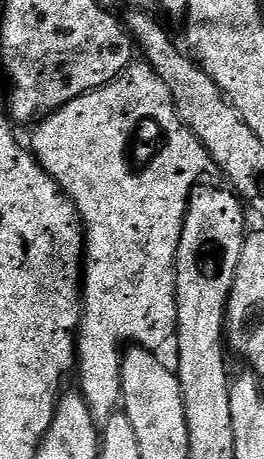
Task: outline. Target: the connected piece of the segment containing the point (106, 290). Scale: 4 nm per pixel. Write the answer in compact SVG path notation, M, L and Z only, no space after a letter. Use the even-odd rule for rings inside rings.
M131 62L116 79L68 102L63 108L56 109L49 116L41 117L33 125L34 137L28 140L28 148L32 153L38 165L51 176L59 186L62 187L62 193L74 203L78 216L82 220L84 229L84 271L80 277L80 287L82 290L82 321L78 323L78 334L76 337L76 377L78 376L77 391L82 393L84 402L95 422L105 422L111 415L119 411L122 402L122 387L120 386L120 366L122 365L122 354L124 345L137 346L139 348L148 348L151 350L161 349L161 344L166 344L175 339L178 331L178 311L176 310L176 298L174 297L174 259L178 253L178 243L182 227L186 221L186 205L190 203L190 193L194 191L198 180L206 171L211 171L212 161L205 146L194 138L190 129L183 124L178 116L176 106L172 102L172 94L168 86L152 70L152 66L145 62ZM141 120L151 120L158 124L162 131L162 149L147 162L146 168L139 172L133 172L130 169L130 160L126 157L126 143L130 140L130 135L134 132L134 127Z

